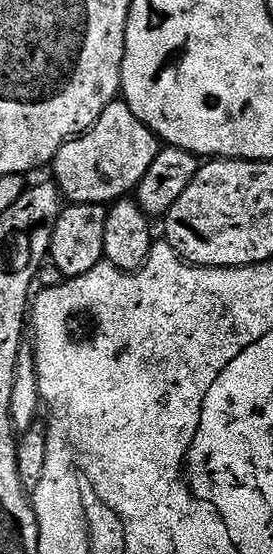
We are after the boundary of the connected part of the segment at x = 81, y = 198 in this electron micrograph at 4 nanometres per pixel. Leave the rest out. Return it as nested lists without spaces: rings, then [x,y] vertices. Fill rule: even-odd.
[[[117,98],[112,104],[105,106],[101,118],[91,127],[90,132],[85,132],[82,136],[68,140],[61,146],[61,150],[57,150],[53,161],[53,169],[55,168],[53,180],[71,204],[107,206],[136,191],[154,159],[157,158],[160,149],[159,137],[140,122],[137,114],[133,114],[133,110],[127,105],[126,100]]]

